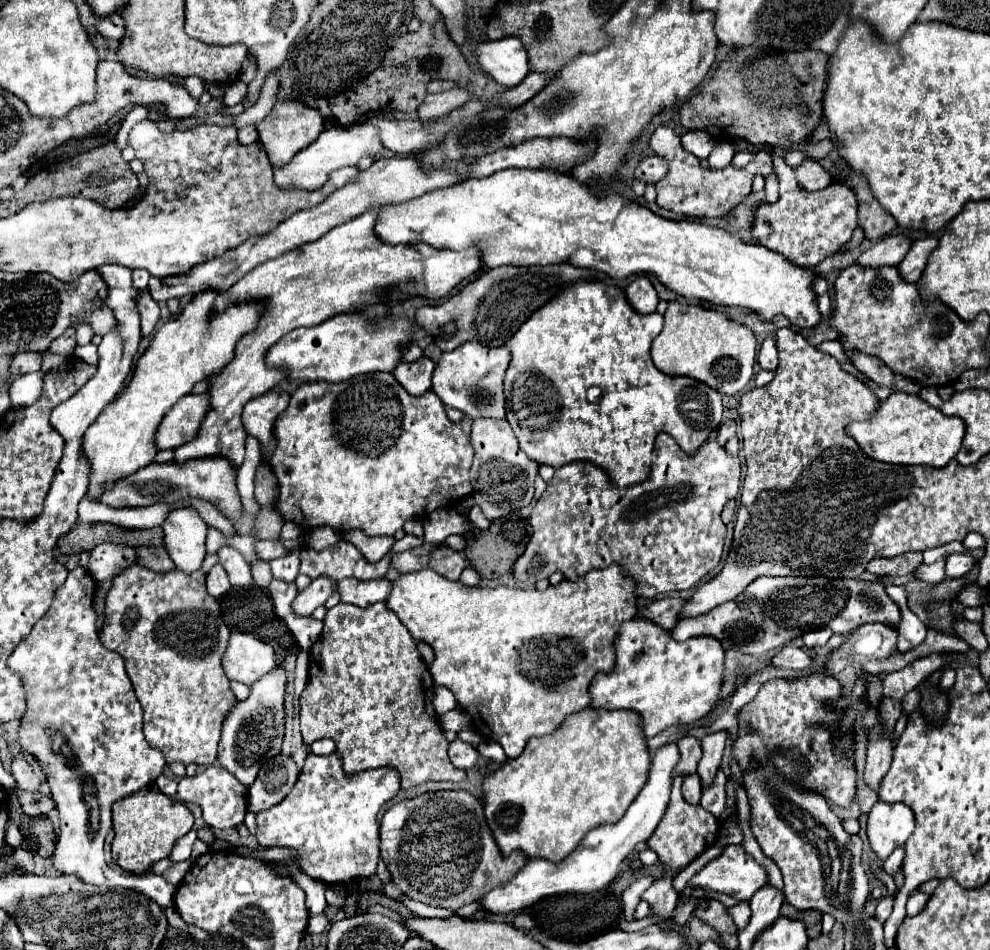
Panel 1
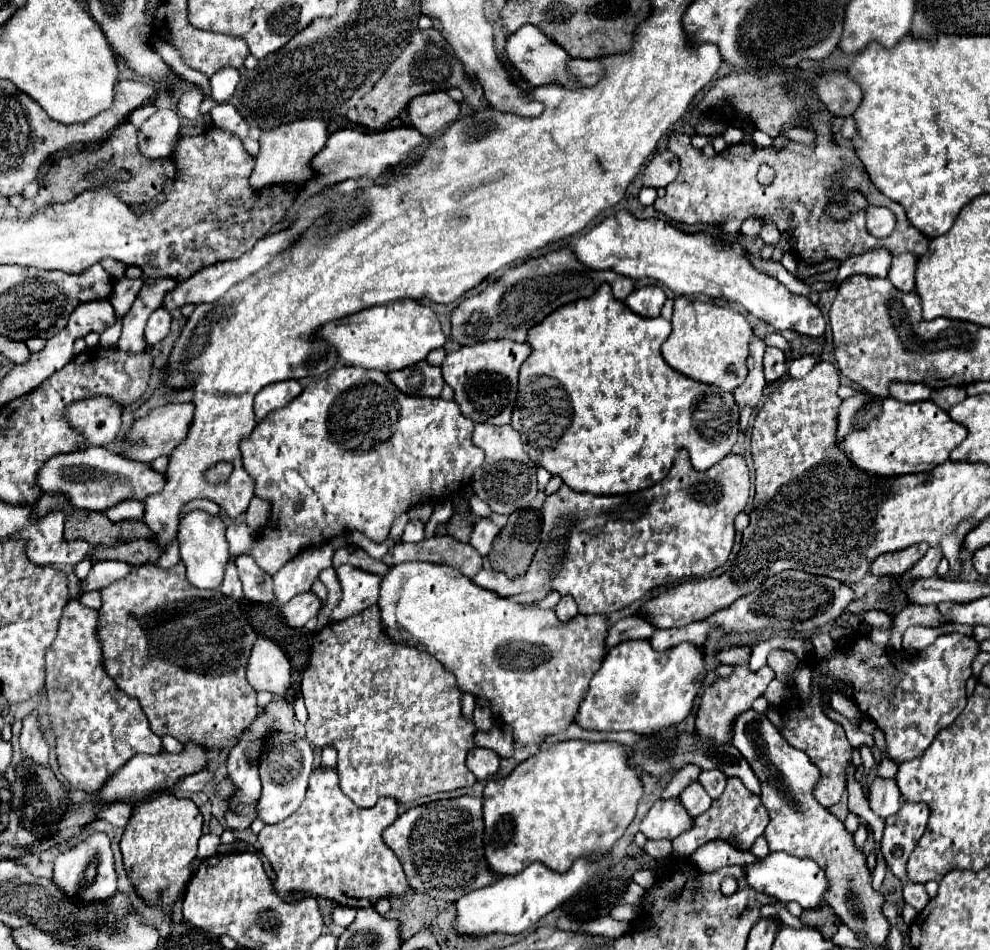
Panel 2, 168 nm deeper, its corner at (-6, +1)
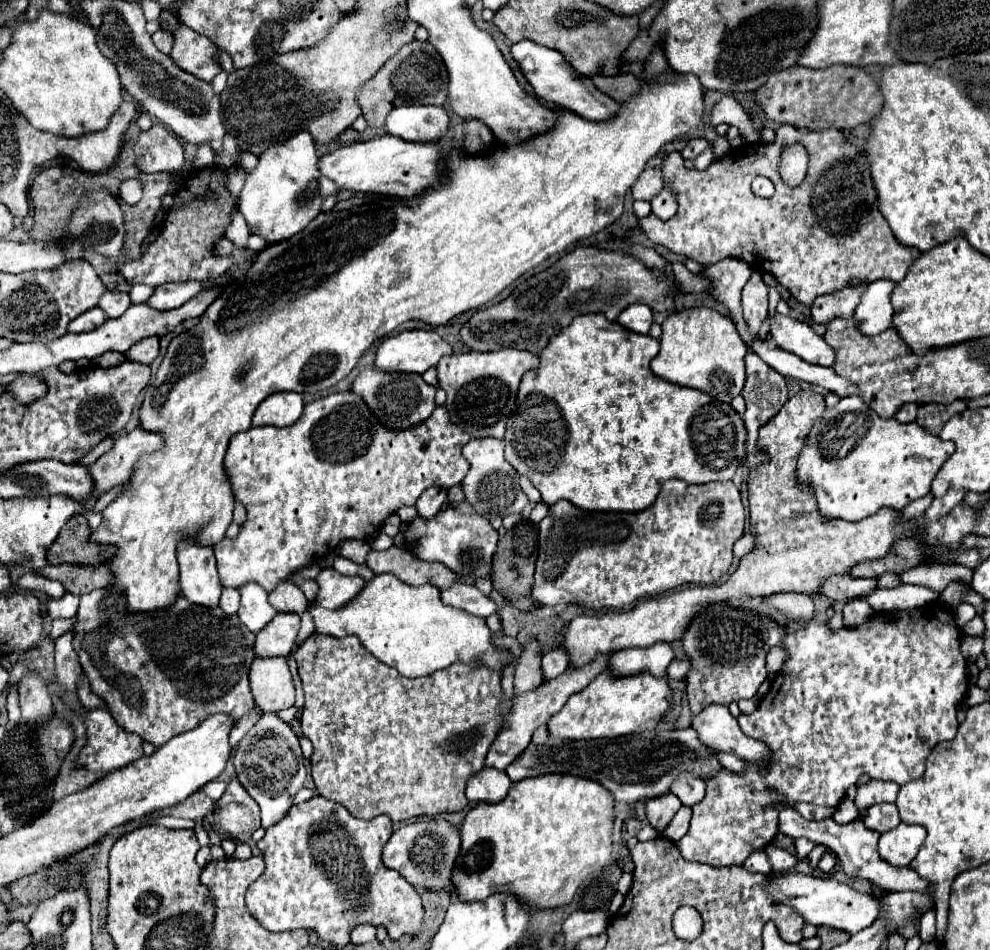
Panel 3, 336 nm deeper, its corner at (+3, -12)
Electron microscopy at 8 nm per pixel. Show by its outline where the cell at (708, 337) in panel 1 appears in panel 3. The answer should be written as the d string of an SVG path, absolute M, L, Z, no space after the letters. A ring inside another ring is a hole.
M706 306L674 312L662 322L660 344L662 348L652 360L656 376L678 386L702 390L720 402L732 402L742 392L746 344L728 316Z

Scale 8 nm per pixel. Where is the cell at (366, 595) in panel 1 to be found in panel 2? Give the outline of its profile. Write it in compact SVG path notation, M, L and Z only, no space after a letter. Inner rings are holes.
M341 565L335 573L341 585L341 599L331 611L331 621L343 621L377 603L381 583L379 575L371 575L351 565Z

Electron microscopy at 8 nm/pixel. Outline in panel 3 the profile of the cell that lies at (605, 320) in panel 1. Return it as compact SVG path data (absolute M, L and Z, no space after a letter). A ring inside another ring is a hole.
M584 314L570 322L570 326L562 328L556 336L548 340L548 346L540 352L540 366L536 370L528 370L522 376L518 396L516 396L516 410L508 418L504 442L506 442L506 460L518 470L518 474L526 476L542 494L546 504L554 504L558 500L568 500L582 510L598 510L598 512L638 512L648 508L660 492L660 486L670 478L680 478L688 484L706 484L712 480L732 480L738 462L744 458L744 444L746 444L746 426L744 420L736 414L730 404L716 402L708 394L692 388L684 388L678 384L670 384L650 370L650 360L660 350L660 342L648 334L636 334L618 326L618 322L608 322L604 314Z

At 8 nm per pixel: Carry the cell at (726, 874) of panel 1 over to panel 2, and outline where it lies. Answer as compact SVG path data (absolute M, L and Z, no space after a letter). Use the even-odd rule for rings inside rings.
M771 853L763 857L759 863L747 865L743 869L747 873L747 883L753 889L767 893L779 899L781 903L797 901L805 909L821 909L825 905L825 893L829 891L829 879L825 871L809 857L793 857L789 853Z

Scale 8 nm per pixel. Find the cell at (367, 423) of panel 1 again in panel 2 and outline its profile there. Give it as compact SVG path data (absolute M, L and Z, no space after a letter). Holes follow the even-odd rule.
M339 367L335 369L327 379L305 387L305 391L299 395L299 399L293 399L289 405L285 405L279 411L269 413L257 427L253 429L253 435L241 441L241 453L243 453L243 465L251 479L255 481L255 495L271 503L271 517L267 525L261 529L261 533L255 537L253 547L247 551L259 567L263 567L269 575L273 575L277 569L281 569L287 561L291 561L299 551L311 545L321 545L327 543L333 537L345 535L349 531L361 531L369 539L381 543L387 539L391 523L395 521L397 515L405 513L409 507L431 501L437 503L441 497L449 497L453 491L461 487L461 483L469 483L473 477L473 471L483 463L483 451L473 445L471 435L473 435L473 421L463 417L459 411L459 405L455 401L445 401L445 399L429 399L429 397L407 397L395 389L395 385L387 379L385 373L381 371L367 371L359 367Z

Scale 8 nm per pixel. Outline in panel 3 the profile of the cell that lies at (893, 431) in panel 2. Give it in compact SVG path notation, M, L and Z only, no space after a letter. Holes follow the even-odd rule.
M848 396L842 398L838 406L828 408L822 420L814 422L814 430L810 430L810 444L806 450L802 450L798 460L798 476L802 484L810 484L814 488L818 508L824 516L862 520L884 506L902 510L912 500L926 496L934 476L952 452L954 442L940 440L916 422L900 424L894 418L880 418L874 410L870 410L870 406L862 402L860 396Z

